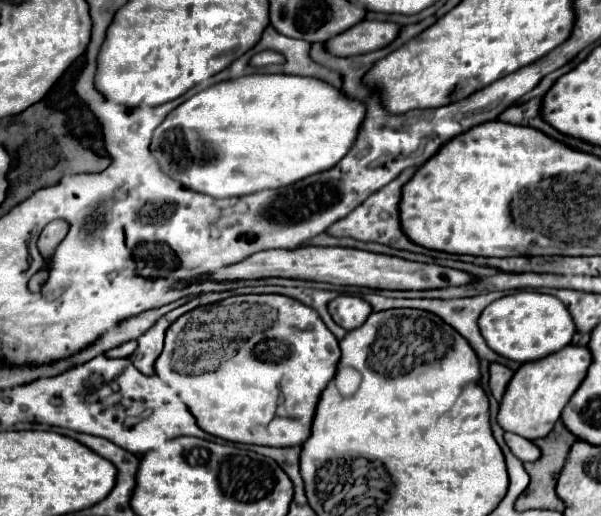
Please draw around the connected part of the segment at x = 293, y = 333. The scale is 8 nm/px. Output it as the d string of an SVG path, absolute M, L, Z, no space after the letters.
M261 294L255 296L255 306L259 310L259 320L275 320L273 326L253 334L231 360L219 366L219 370L197 376L173 372L169 366L171 356L165 352L155 362L155 372L167 386L171 386L177 392L177 396L183 400L189 412L195 414L195 420L201 430L237 444L259 444L275 448L297 446L309 438L319 394L325 388L325 384L335 376L335 366L339 362L337 338L327 330L327 326L323 324L319 314L315 314L315 310L303 306L301 302L295 302L293 298L281 294Z

